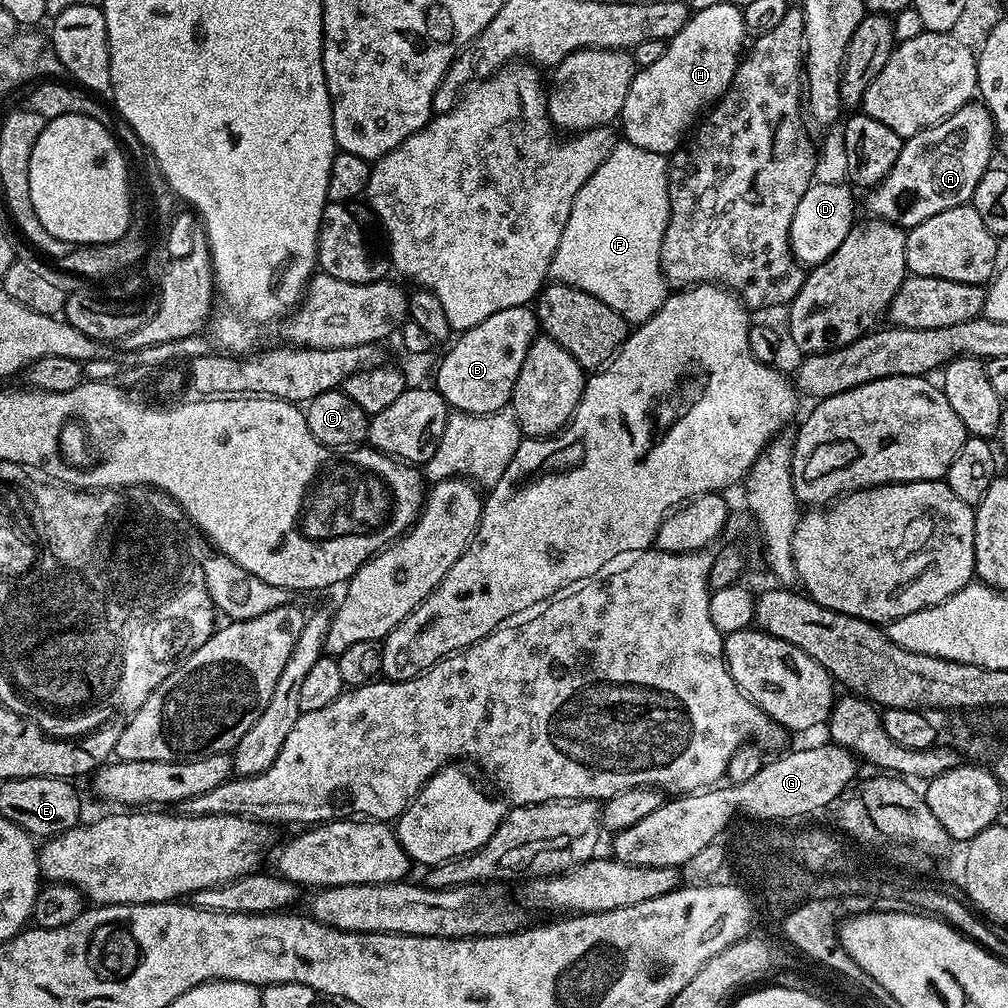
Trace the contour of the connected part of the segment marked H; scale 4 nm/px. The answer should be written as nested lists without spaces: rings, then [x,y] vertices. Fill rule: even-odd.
[[[717,2],[714,6],[706,6],[706,10],[692,12],[680,33],[673,40],[667,41],[662,58],[658,58],[654,66],[639,69],[634,76],[626,95],[625,105],[622,106],[618,117],[618,124],[624,127],[623,139],[634,146],[642,146],[642,150],[650,150],[662,157],[675,152],[689,129],[701,119],[705,109],[715,105],[730,86],[736,68],[740,65],[745,44],[744,14],[739,3],[736,5]]]

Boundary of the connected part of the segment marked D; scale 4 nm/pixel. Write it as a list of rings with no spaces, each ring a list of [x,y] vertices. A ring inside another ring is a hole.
[[[814,182],[806,194],[802,194],[802,202],[798,202],[798,210],[794,210],[788,235],[792,254],[801,265],[815,266],[826,262],[826,258],[830,258],[830,254],[834,254],[834,250],[846,242],[846,234],[850,234],[852,225],[857,223],[856,200],[851,192],[853,189],[844,184]]]

